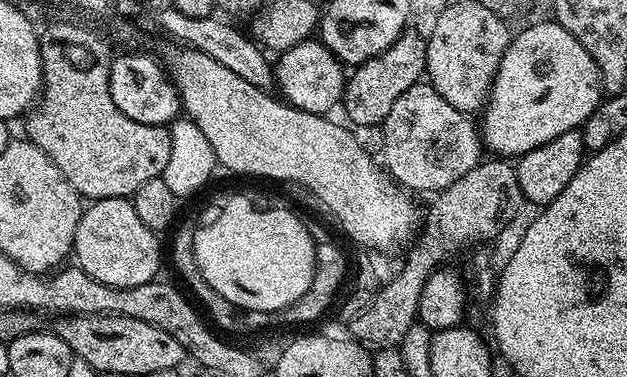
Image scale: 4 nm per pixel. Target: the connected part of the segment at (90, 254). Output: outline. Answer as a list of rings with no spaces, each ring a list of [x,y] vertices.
[[[97,198],[79,217],[73,258],[79,269],[93,276],[93,280],[101,280],[101,284],[117,288],[133,288],[137,284],[156,281],[159,238],[156,231],[145,228],[144,222],[137,217],[134,201],[125,198]]]

